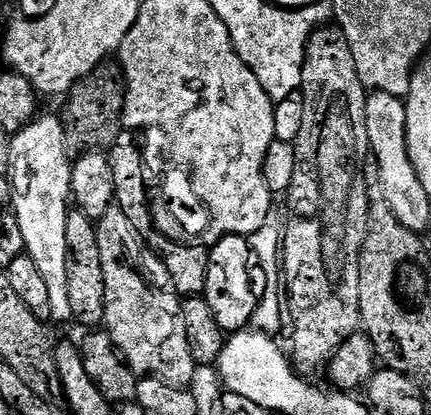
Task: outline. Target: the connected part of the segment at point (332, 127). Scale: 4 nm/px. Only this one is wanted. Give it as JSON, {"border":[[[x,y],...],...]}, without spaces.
{"border":[[[320,27],[317,28],[316,32],[313,33],[312,37],[308,41],[306,47],[306,56],[304,57],[304,70],[302,71],[302,83],[300,88],[302,90],[302,96],[304,98],[304,106],[306,112],[302,115],[302,131],[298,131],[298,139],[294,142],[296,147],[296,166],[294,167],[294,183],[288,188],[286,194],[286,200],[288,200],[288,217],[286,213],[286,224],[284,225],[284,244],[282,246],[282,277],[286,282],[286,305],[290,310],[292,308],[292,351],[290,350],[291,356],[294,358],[295,364],[301,365],[304,369],[316,369],[319,365],[322,367],[327,366],[332,360],[332,357],[339,350],[340,345],[346,343],[352,335],[357,333],[361,328],[360,324],[360,256],[362,255],[362,247],[364,246],[364,240],[368,234],[368,183],[369,178],[364,177],[364,164],[369,164],[370,161],[370,150],[368,147],[368,136],[366,135],[366,103],[368,102],[369,94],[366,92],[362,79],[358,79],[358,67],[354,63],[354,55],[350,51],[350,43],[346,39],[346,35],[338,27]]]}

